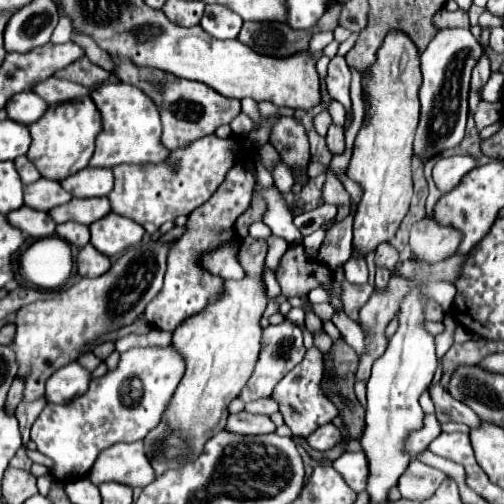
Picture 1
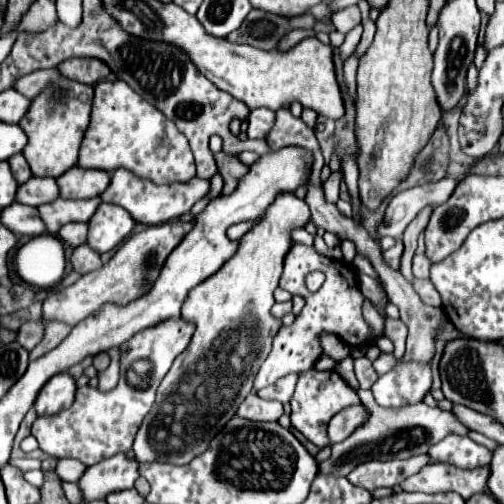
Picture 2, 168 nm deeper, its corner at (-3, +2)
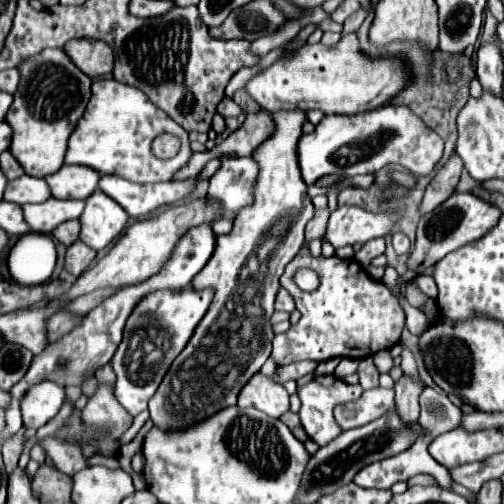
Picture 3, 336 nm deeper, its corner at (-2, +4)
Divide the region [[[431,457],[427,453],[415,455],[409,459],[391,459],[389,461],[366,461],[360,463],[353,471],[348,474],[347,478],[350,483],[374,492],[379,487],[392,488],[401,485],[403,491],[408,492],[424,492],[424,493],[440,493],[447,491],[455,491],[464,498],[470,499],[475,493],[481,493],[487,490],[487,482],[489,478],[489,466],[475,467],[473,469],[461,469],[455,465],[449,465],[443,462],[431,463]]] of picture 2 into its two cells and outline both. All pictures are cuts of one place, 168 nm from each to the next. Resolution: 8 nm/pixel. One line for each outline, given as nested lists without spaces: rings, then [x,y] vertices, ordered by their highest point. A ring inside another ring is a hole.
[[[427,453],[415,455],[409,459],[366,461],[353,468],[347,478],[353,485],[374,492],[379,487],[400,486],[408,476],[423,470],[423,467],[430,465],[431,461],[431,457]]]
[[[434,462],[408,476],[401,487],[403,491],[431,494],[455,491],[468,500],[475,493],[487,490],[489,472],[489,466],[461,469],[448,463]]]

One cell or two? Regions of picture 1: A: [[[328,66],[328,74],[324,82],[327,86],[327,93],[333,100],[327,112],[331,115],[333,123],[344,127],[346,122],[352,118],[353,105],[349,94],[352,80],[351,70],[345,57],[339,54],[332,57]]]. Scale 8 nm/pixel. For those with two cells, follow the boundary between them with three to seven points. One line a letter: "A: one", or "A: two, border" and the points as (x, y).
A: two, border (333, 99), (344, 108), (345, 122)

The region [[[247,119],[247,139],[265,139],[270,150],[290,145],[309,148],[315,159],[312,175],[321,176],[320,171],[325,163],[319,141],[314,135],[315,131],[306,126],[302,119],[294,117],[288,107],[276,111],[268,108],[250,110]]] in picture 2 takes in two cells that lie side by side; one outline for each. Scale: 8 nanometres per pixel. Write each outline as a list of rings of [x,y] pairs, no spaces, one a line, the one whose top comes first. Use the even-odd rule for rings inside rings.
[[[280,108],[275,111],[275,121],[270,132],[266,134],[266,144],[270,150],[276,150],[284,146],[296,145],[304,146],[313,151],[314,155],[314,173],[320,177],[320,171],[324,167],[324,158],[322,157],[321,147],[314,135],[314,130],[303,123],[300,118],[294,115],[287,108]]]
[[[268,108],[250,110],[249,115],[247,115],[247,119],[249,123],[245,132],[247,139],[264,140],[266,138],[266,134],[270,132],[270,128],[273,127],[275,111]]]

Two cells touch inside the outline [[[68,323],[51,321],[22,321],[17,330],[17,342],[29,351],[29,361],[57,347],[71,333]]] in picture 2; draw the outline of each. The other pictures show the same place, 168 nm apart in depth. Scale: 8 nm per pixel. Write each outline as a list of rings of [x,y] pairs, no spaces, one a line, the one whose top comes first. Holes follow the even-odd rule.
[[[22,321],[17,330],[17,342],[24,349],[31,351],[43,339],[46,321]]]
[[[57,320],[46,321],[43,339],[37,347],[29,351],[29,361],[40,358],[47,351],[57,347],[72,329],[73,326],[69,326],[68,323],[57,322]]]

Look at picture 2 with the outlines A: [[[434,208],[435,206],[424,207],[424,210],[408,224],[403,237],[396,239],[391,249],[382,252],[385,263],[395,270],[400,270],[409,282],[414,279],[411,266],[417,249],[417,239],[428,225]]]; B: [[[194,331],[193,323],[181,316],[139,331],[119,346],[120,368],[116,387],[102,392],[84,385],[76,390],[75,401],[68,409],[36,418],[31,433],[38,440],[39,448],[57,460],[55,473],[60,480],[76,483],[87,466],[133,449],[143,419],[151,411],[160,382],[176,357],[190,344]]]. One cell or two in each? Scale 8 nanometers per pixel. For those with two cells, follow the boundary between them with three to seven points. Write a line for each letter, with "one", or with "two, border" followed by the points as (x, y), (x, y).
A: two, border (401, 239), (403, 250), (400, 255), (399, 269)
B: two, border (57, 460), (62, 457), (77, 458), (87, 465)

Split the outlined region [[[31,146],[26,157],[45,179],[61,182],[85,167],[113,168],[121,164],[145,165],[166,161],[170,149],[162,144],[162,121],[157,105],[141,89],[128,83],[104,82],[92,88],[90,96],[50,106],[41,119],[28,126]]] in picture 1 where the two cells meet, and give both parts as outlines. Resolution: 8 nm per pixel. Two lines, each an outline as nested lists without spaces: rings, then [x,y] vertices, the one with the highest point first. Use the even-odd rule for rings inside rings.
[[[104,82],[92,88],[90,96],[91,100],[95,102],[98,111],[101,113],[103,123],[101,133],[97,135],[93,158],[89,162],[90,167],[113,168],[121,164],[156,165],[166,161],[170,149],[165,148],[165,145],[162,144],[162,121],[160,119],[159,109],[146,93],[128,83]]]
[[[91,96],[50,106],[41,119],[28,126],[32,142],[26,157],[45,179],[61,182],[89,166],[102,126],[101,113]]]

